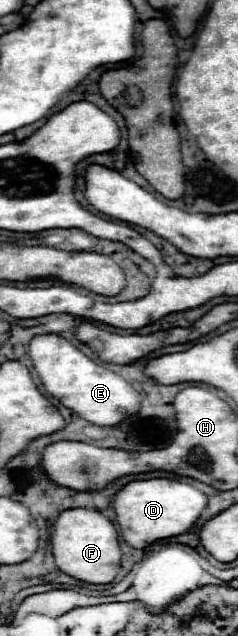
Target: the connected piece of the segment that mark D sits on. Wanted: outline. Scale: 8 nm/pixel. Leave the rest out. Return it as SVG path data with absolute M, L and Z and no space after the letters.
M163 477L131 481L125 487L121 487L111 501L121 535L127 541L127 545L135 549L145 549L153 541L185 533L199 519L205 505L207 497L199 489L191 487L189 483Z

